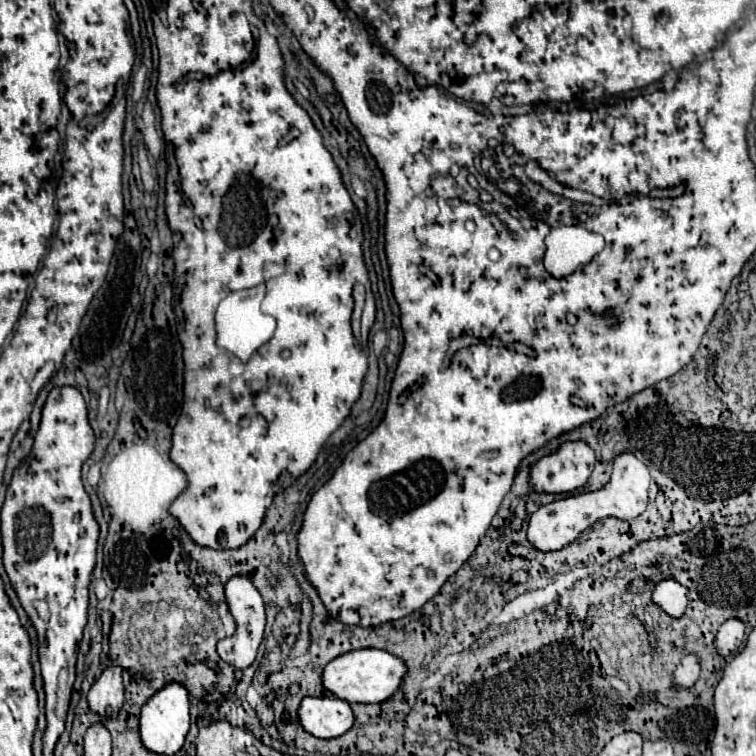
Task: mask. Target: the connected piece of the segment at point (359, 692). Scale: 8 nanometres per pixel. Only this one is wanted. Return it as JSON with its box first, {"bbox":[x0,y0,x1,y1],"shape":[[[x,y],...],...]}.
{"bbox":[322,648,406,704],"shape":[[[364,648],[364,650],[352,650],[346,652],[334,660],[330,660],[322,672],[322,684],[328,692],[338,696],[340,700],[346,700],[350,704],[354,702],[364,702],[364,704],[374,704],[374,702],[384,702],[398,690],[398,682],[402,682],[406,674],[406,664],[396,658],[394,654],[386,650],[376,650],[376,648]]]}

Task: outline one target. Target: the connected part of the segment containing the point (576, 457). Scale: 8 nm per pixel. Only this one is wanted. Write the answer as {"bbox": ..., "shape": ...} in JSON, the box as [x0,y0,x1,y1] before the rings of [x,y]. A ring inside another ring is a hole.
{"bbox":[530,442,594,494],"shape":[[[564,442],[556,452],[542,456],[530,466],[530,486],[546,494],[578,490],[592,474],[594,462],[594,452],[588,450],[586,442]]]}

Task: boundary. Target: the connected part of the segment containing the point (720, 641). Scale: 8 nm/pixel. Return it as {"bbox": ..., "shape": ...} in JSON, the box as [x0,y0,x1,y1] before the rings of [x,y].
{"bbox":[714,618,744,656],"shape":[[[730,618],[724,622],[714,638],[714,646],[718,648],[720,656],[734,654],[740,644],[744,642],[744,624],[736,618]]]}

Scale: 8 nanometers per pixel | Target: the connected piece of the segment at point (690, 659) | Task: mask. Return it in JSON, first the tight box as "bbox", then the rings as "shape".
{"bbox":[674,655,700,688],"shape":[[[695,655],[684,656],[674,672],[675,685],[678,688],[694,686],[700,677],[700,672],[699,659]]]}

